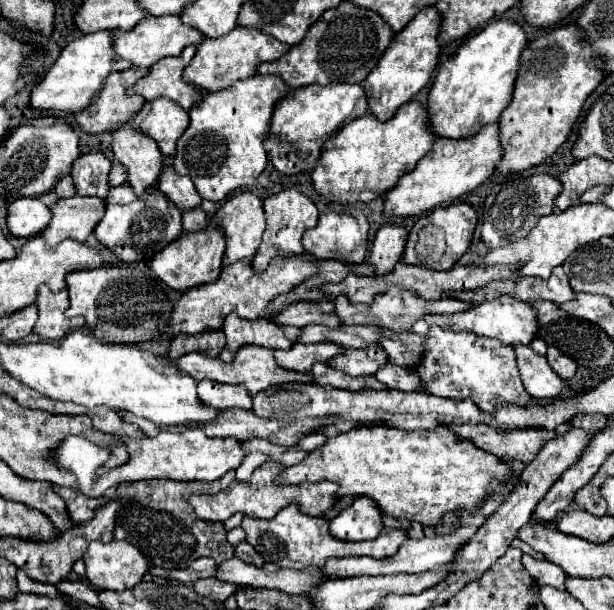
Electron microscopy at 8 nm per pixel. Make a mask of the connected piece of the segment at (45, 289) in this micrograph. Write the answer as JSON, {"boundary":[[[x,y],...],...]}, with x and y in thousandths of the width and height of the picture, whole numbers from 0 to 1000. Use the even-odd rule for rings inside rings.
{"boundary":[[[64,469],[64,479],[60,479],[64,525],[54,544],[80,557],[99,557],[103,551],[109,551],[109,544],[132,538],[138,531],[138,521],[135,518],[109,521],[103,515],[109,502],[112,502],[109,475],[86,479],[80,469]]]}

